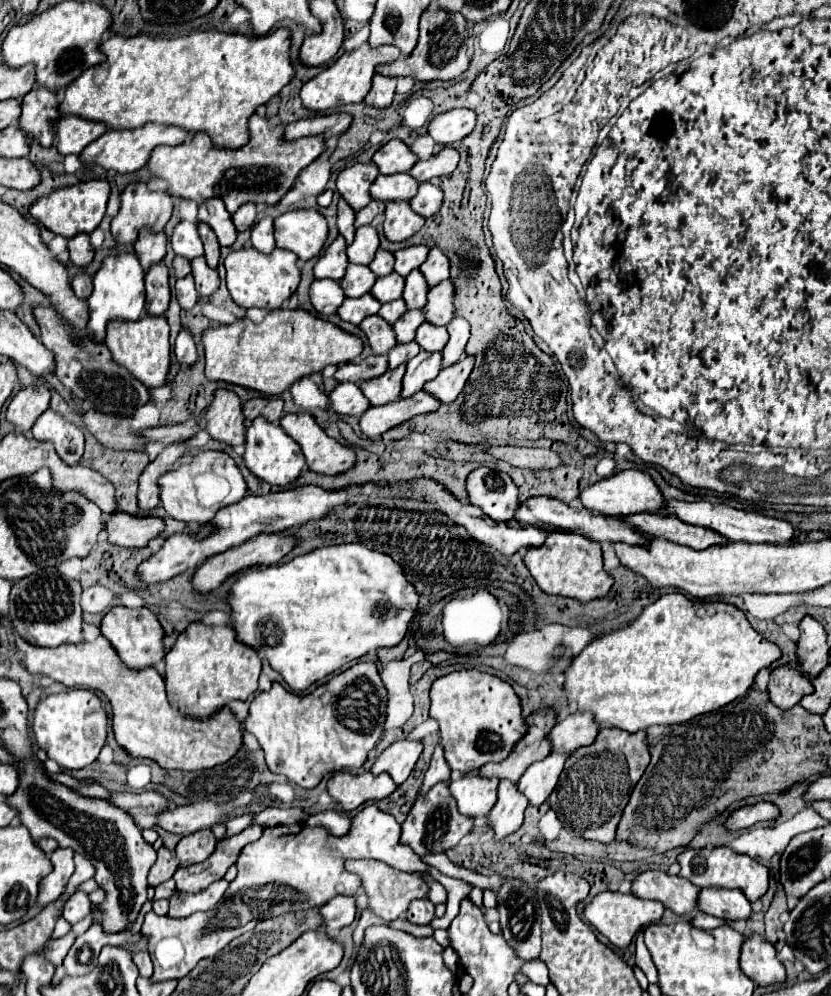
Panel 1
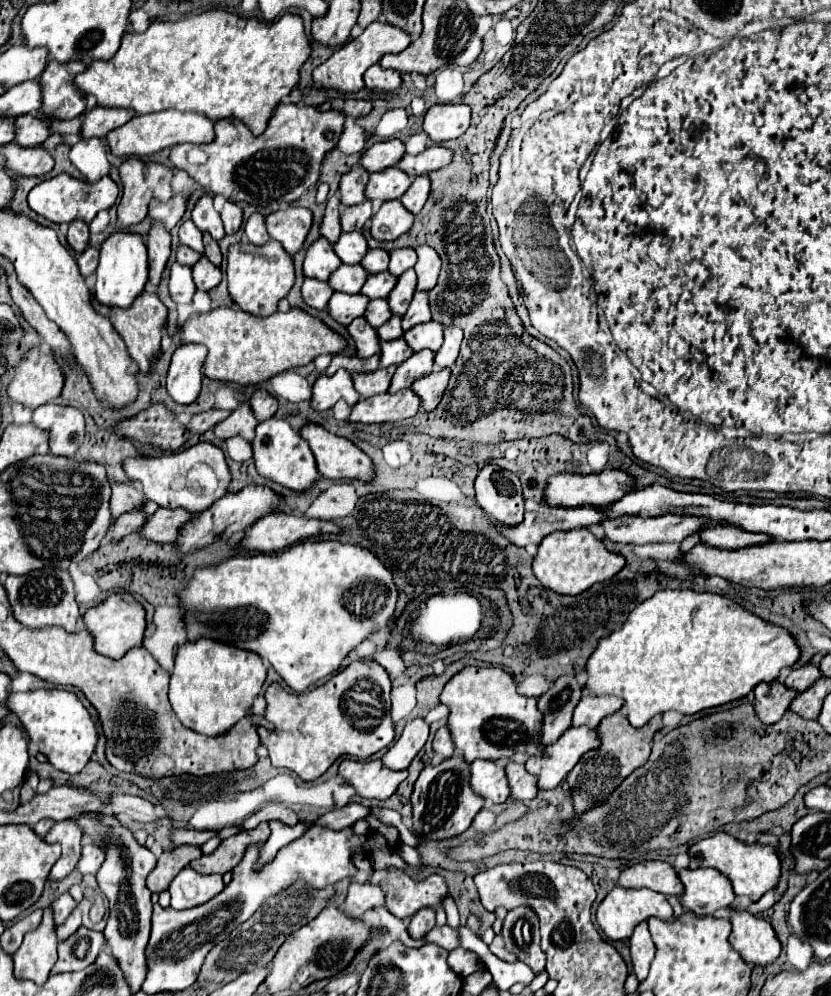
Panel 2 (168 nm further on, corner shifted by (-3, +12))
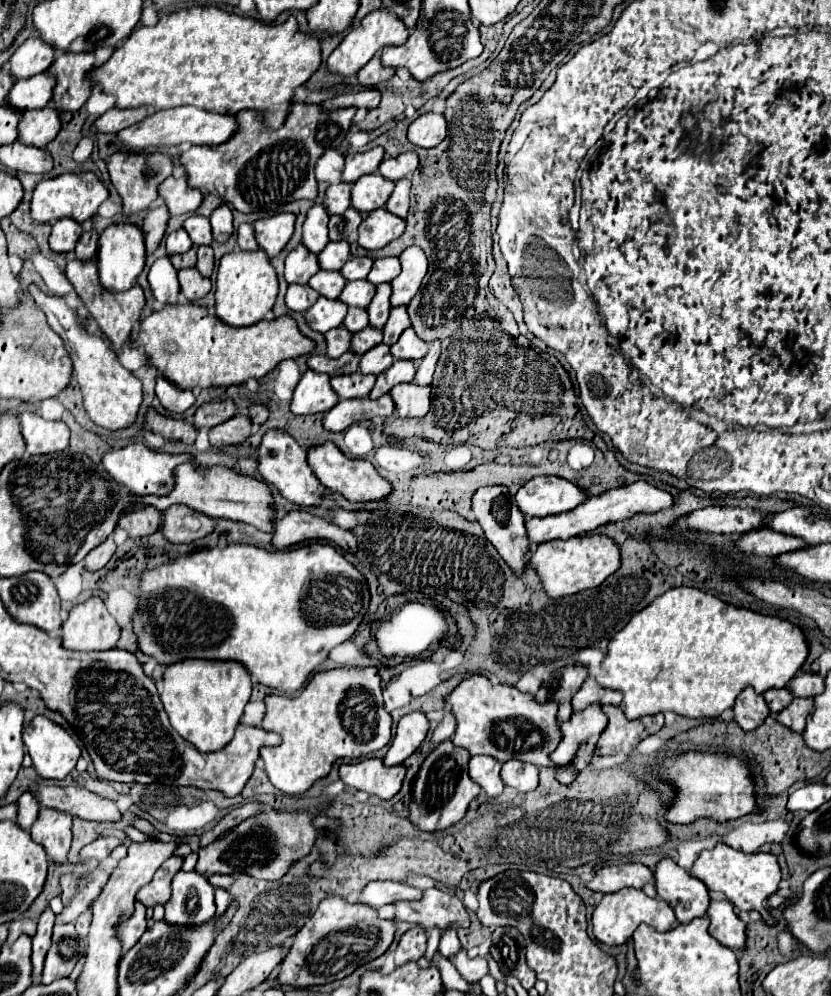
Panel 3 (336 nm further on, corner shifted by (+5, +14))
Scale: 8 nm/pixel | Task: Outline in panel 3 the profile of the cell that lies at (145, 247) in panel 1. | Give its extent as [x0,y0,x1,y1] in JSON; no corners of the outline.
[158,178,202,216]

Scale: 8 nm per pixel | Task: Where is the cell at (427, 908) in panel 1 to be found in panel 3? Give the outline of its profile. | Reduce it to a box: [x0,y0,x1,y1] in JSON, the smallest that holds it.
[396,926,426,966]

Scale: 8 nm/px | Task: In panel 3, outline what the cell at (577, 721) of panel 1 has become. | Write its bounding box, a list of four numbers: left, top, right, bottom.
[572,678,622,712]

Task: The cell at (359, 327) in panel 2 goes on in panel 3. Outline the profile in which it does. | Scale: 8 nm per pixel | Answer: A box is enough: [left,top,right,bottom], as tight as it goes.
[326,326,352,358]

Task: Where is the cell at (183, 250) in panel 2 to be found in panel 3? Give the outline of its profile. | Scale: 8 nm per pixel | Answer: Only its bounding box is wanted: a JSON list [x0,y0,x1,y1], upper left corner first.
[170,246,196,268]

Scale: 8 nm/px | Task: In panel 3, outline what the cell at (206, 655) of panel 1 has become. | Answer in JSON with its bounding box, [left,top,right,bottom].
[162,658,252,752]

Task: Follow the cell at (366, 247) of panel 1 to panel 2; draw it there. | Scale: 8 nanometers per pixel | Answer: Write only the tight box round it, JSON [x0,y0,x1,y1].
[334,232,368,264]

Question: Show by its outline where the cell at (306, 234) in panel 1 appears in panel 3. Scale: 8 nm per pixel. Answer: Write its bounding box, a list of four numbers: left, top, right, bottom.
[254,212,296,258]

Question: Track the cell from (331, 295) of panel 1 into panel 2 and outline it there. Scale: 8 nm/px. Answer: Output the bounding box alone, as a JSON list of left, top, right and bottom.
[302,278,332,310]

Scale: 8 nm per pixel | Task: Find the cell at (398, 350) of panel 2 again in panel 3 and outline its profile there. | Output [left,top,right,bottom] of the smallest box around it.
[360,344,394,374]

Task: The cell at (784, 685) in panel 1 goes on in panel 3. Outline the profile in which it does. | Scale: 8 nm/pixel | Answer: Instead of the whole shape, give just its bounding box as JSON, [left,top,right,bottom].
[734,688,770,730]

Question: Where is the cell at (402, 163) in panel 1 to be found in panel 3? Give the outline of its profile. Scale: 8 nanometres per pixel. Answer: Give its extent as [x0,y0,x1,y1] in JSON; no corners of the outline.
[342,146,384,184]

